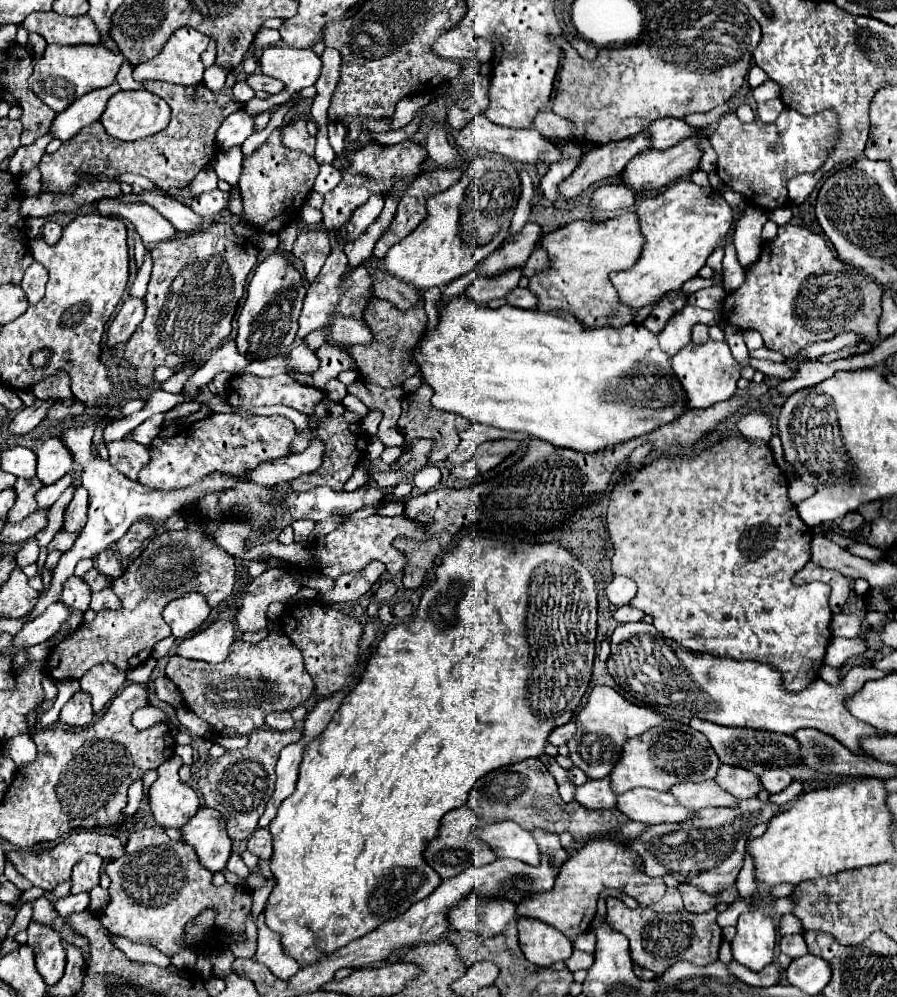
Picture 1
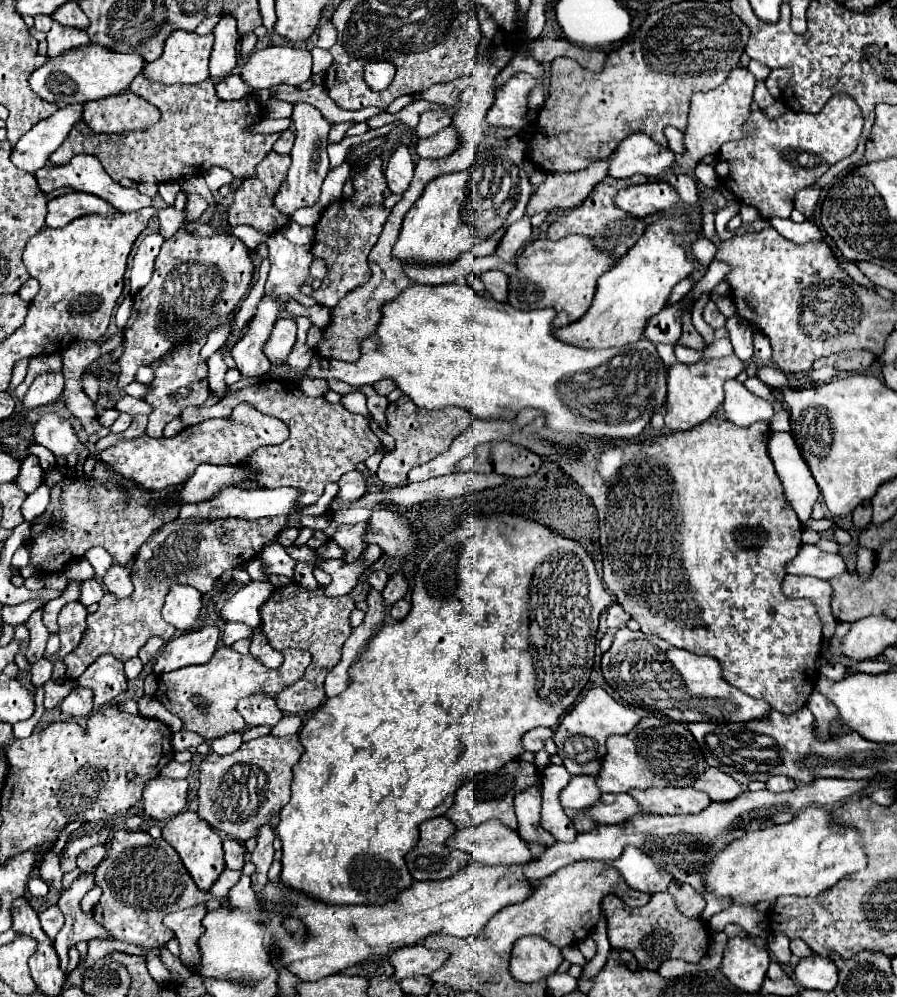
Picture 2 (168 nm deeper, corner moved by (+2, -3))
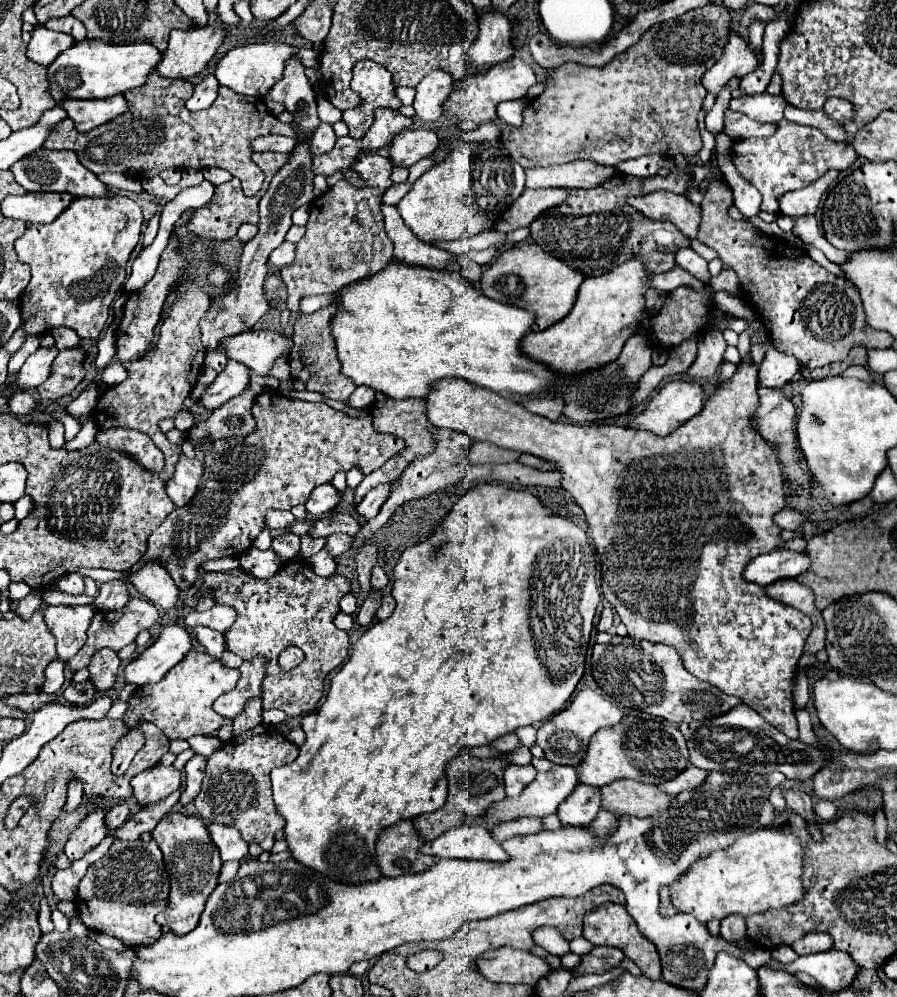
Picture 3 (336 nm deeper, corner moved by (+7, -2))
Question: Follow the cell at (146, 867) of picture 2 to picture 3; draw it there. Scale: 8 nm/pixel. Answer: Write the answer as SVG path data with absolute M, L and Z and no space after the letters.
M116 837L110 851L98 863L94 863L90 867L90 871L86 873L86 879L82 879L82 883L78 887L76 905L78 905L80 919L90 929L114 935L116 939L120 939L128 947L152 945L154 939L160 939L160 935L162 935L160 925L156 923L156 915L166 909L168 893L170 893L170 883L168 883L168 873L166 873L162 851L160 851L158 843L154 839L150 843L144 843L140 839L138 841L124 841L124 839Z

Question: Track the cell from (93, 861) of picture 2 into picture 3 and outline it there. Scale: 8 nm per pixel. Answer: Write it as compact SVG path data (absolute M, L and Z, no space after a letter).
M106 811L90 813L84 819L84 823L70 835L70 839L64 847L64 853L70 861L82 859L88 851L92 851L110 833L104 825L104 815L106 815Z

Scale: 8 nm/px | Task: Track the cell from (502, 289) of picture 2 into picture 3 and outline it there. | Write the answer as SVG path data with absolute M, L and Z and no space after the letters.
M460 255L460 257L458 257L458 263L460 263L460 267L462 267L460 273L462 273L470 283L474 283L474 285L478 287L484 269L482 269L478 263L474 263L468 255Z

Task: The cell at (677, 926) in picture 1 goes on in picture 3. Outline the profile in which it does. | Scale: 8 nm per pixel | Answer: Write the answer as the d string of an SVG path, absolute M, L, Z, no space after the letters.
M604 903L604 905L588 911L586 919L584 919L584 933L582 935L594 945L608 945L608 947L622 949L622 953L628 959L632 959L642 969L642 973L646 977L650 977L650 979L660 979L662 977L660 955L658 955L656 945L638 931L638 927L636 927L634 919L630 917L630 913L626 911L626 907L614 905L614 903Z

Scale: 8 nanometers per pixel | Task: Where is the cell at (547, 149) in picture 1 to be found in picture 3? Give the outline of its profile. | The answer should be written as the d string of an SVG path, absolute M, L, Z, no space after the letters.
M406 129L396 135L390 147L390 159L394 165L410 167L416 161L434 153L438 137L430 129Z

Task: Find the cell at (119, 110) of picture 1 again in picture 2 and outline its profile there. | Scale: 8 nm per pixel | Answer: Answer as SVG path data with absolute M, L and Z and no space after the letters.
M133 92L83 104L83 122L97 134L143 130L159 122L159 110Z

